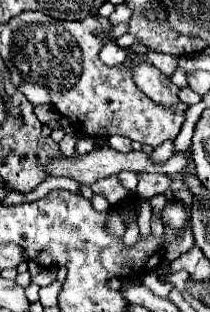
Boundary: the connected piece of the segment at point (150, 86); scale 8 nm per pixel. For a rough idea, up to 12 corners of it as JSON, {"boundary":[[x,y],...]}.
{"boundary":[[151,64],[135,68],[135,84],[157,104],[179,104],[179,90]]}

